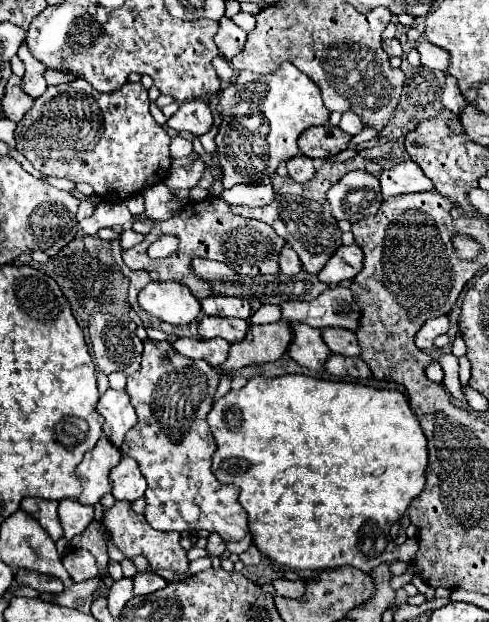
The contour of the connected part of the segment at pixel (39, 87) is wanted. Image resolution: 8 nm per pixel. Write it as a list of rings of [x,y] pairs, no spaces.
[[[23,40],[23,44],[19,46],[19,54],[17,54],[19,58],[21,58],[21,62],[25,64],[25,76],[23,76],[23,90],[29,94],[29,96],[33,96],[33,98],[37,98],[37,96],[41,96],[43,92],[45,92],[45,88],[47,88],[47,82],[45,82],[45,68],[43,68],[43,64],[39,64],[39,60],[35,60],[35,56],[31,56],[31,52],[29,52],[29,48],[27,48],[27,42]]]

